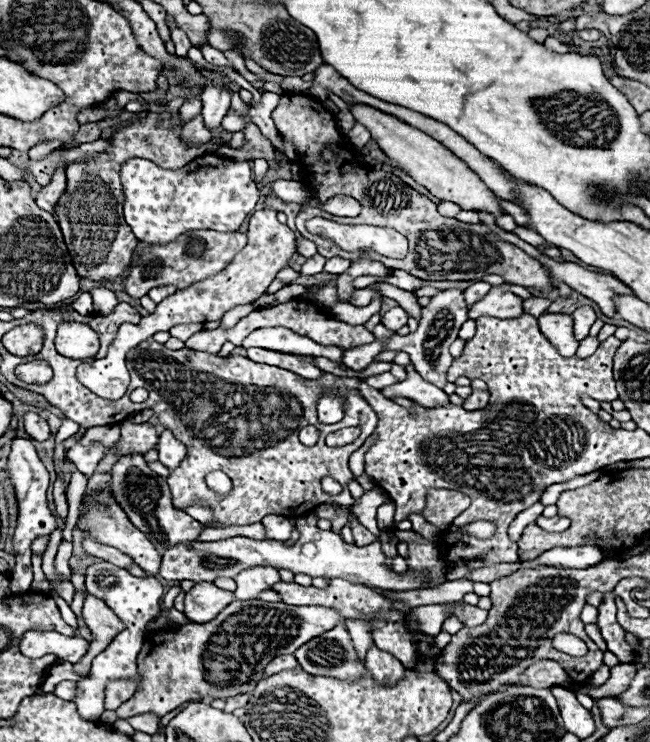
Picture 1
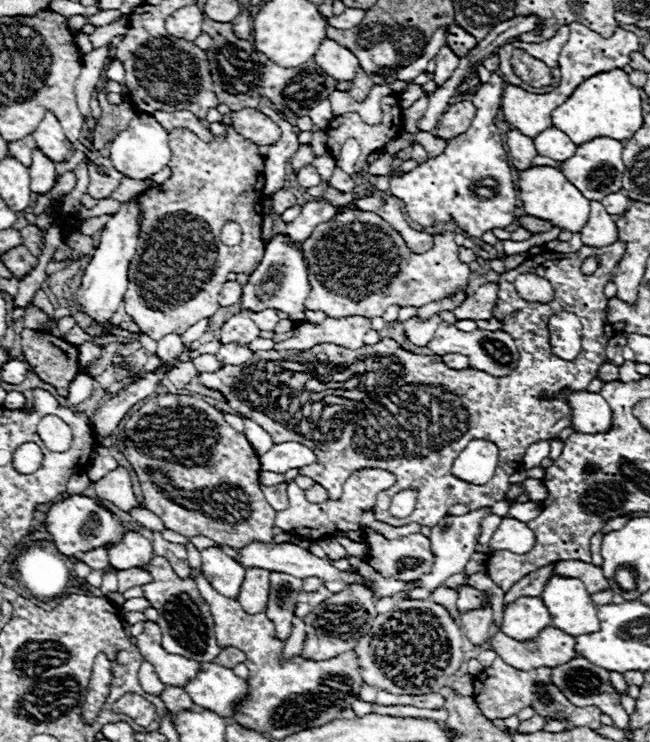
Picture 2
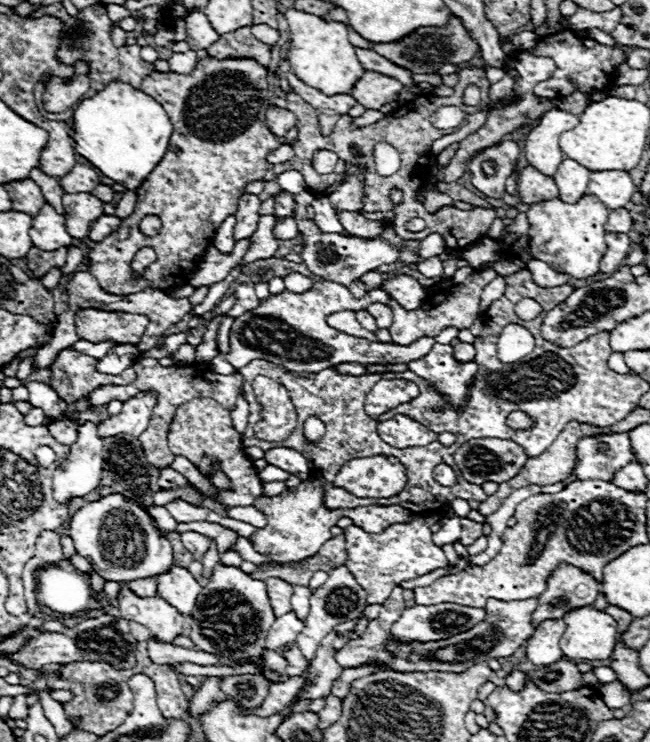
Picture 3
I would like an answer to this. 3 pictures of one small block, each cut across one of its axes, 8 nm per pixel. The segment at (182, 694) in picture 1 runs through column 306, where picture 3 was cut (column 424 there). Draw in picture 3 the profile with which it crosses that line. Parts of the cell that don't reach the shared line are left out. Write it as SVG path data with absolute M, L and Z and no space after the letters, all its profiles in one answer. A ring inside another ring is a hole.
M432 604L406 608L398 622L392 624L390 634L398 640L446 640L448 636L468 632L486 618L486 608L468 608L462 604Z

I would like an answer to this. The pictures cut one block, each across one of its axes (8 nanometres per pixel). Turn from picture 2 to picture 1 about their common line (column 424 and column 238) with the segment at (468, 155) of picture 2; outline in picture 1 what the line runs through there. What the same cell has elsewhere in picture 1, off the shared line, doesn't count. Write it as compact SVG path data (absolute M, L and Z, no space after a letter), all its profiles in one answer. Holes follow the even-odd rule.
M212 152L194 158L180 170L160 168L144 158L130 158L122 166L122 184L126 192L126 202L124 202L126 222L130 224L136 238L148 244L166 244L176 236L180 236L182 232L202 230L202 228L218 232L236 232L244 222L244 218L254 210L260 196L260 190L252 180L252 168L248 162L234 162Z

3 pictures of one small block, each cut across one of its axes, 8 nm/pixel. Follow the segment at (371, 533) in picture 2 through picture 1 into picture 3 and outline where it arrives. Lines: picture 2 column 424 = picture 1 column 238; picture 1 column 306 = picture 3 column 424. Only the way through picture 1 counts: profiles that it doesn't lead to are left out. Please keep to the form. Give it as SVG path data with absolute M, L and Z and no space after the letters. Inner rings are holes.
M416 516L412 524L394 524L382 534L368 534L358 526L344 528L348 548L348 570L356 576L358 584L368 592L368 604L382 604L394 586L402 580L414 580L436 568L448 566L448 560L440 546L432 542L430 526L438 522L438 516Z

